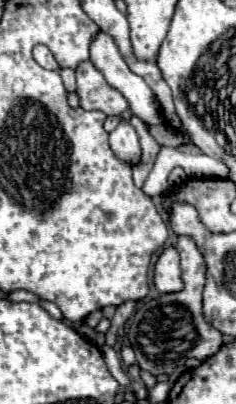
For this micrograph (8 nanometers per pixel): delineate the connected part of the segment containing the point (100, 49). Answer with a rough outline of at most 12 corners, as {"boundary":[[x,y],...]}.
{"boundary":[[103,31],[91,63],[127,99],[131,115],[161,125],[159,103]]}

